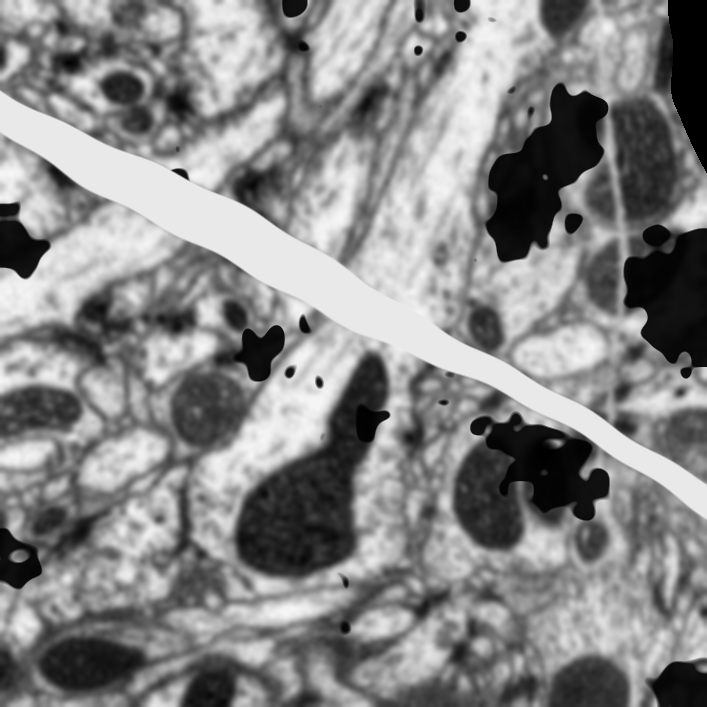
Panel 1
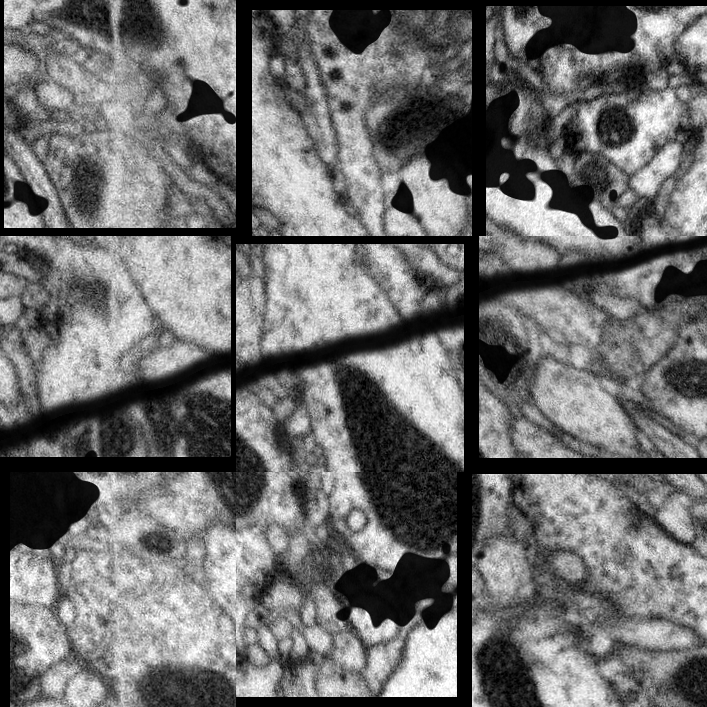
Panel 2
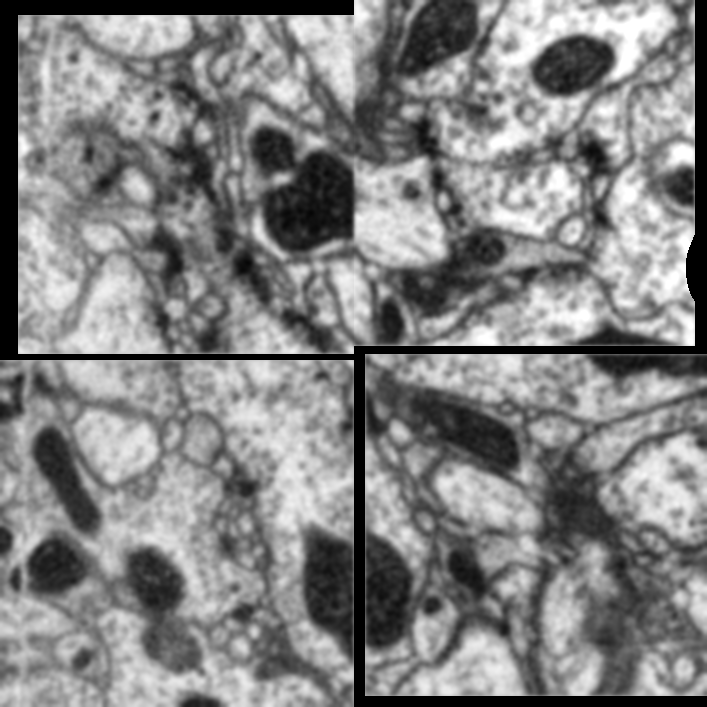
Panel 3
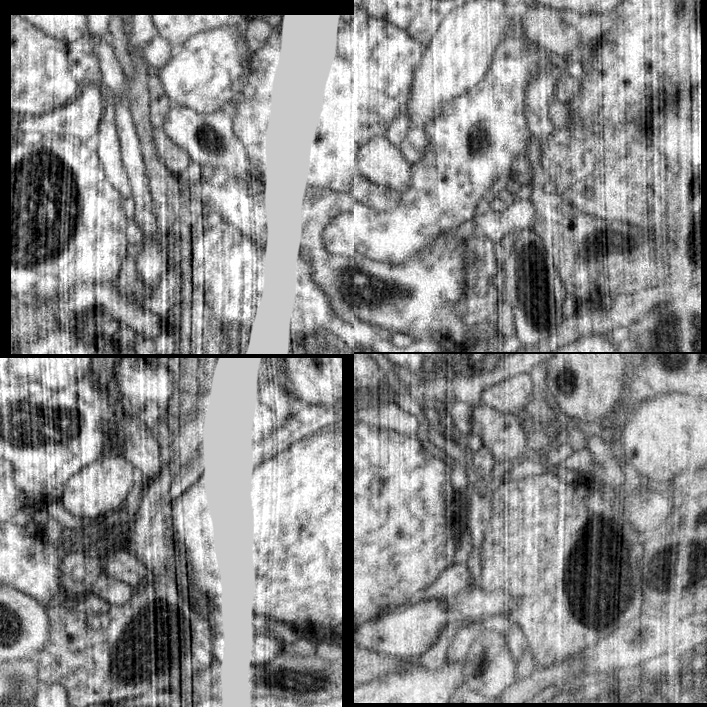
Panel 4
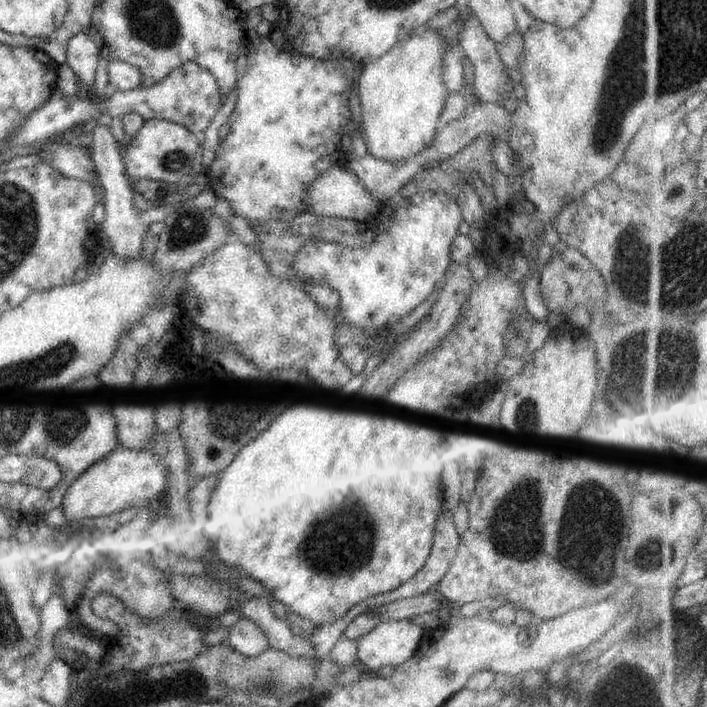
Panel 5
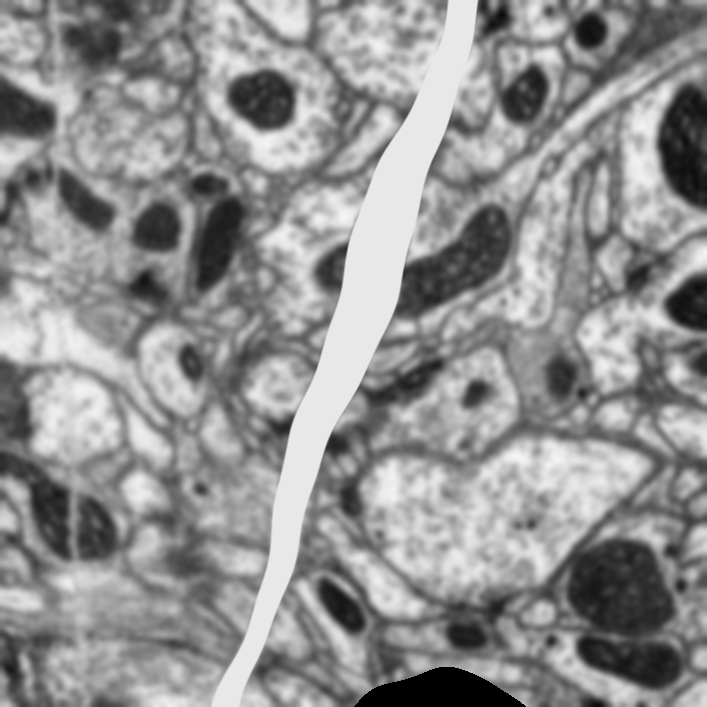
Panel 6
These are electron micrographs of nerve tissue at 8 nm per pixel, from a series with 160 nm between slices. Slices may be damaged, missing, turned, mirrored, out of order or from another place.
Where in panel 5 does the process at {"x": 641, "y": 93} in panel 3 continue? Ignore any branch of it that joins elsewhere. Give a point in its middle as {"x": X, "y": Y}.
{"x": 10, "y": 84}

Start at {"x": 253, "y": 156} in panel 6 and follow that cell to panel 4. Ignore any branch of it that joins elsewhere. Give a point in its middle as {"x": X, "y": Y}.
{"x": 474, "y": 139}

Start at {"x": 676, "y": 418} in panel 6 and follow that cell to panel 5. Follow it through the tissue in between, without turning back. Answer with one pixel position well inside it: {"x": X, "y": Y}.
{"x": 125, "y": 479}

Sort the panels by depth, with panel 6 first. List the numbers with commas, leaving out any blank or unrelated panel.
6, 4, 5, 1, 2, 3

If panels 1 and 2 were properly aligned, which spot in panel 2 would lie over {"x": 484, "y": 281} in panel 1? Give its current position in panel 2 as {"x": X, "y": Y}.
{"x": 241, "y": 332}

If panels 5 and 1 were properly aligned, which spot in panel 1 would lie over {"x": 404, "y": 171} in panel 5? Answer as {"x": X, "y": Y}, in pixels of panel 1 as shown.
{"x": 363, "y": 54}

